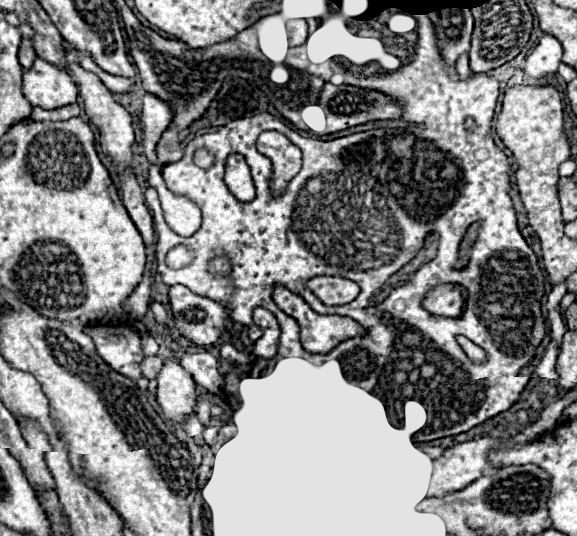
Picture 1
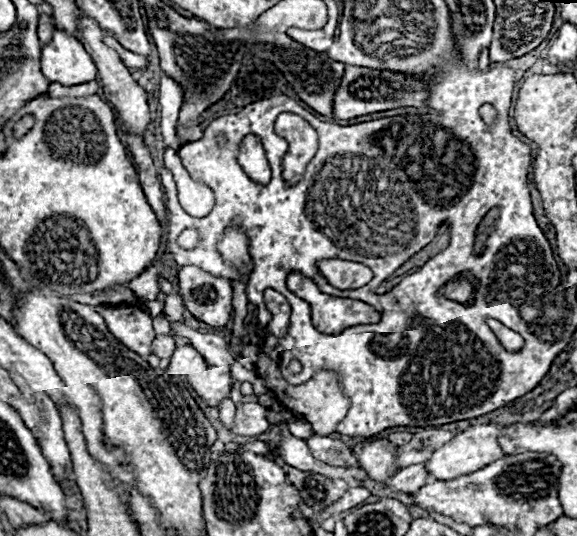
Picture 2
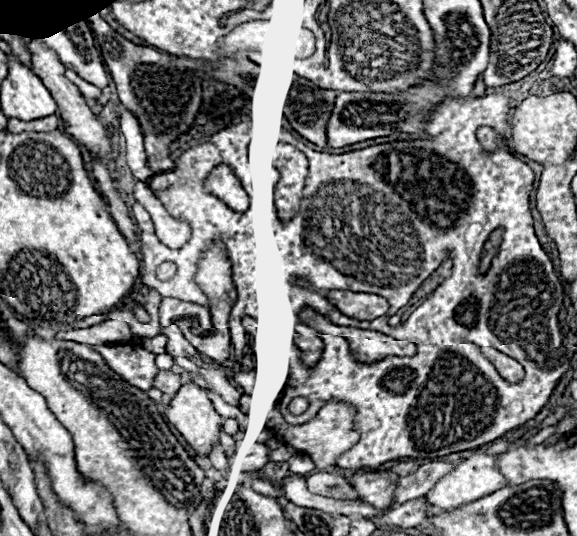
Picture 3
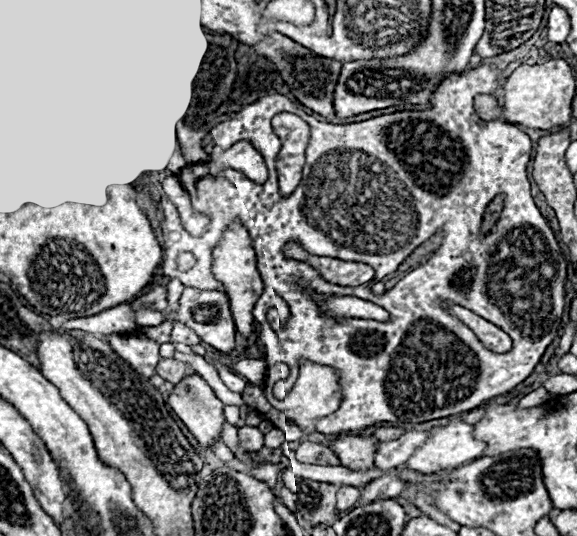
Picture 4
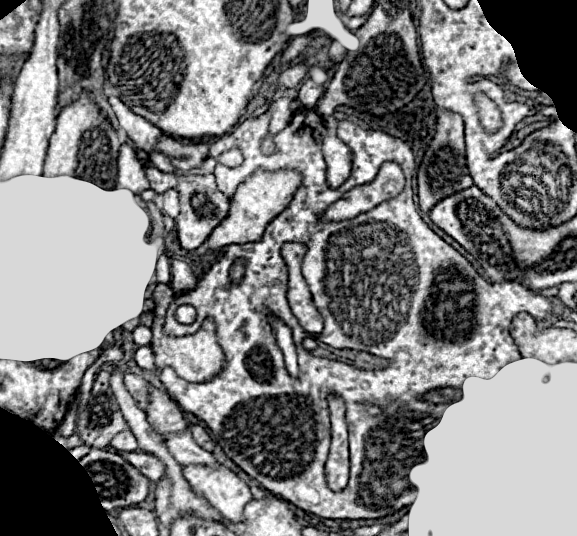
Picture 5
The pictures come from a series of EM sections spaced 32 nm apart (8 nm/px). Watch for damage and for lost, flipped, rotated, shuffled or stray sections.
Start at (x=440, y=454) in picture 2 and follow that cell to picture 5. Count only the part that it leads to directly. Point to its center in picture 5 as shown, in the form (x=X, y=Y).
(x=227, y=496)

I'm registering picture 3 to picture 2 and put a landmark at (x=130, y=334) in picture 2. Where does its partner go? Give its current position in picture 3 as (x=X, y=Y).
(x=131, y=370)

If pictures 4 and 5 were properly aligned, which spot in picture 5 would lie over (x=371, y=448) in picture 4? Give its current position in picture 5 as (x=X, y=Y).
(x=177, y=433)

